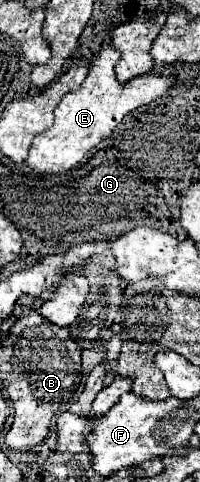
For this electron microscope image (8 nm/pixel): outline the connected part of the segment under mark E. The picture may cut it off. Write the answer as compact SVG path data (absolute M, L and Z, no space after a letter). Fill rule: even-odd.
M106 46L94 64L90 66L90 72L82 86L62 98L58 108L54 110L54 124L38 134L30 146L30 154L26 160L26 166L32 171L44 172L44 174L58 174L58 172L68 172L72 170L88 150L98 146L104 138L110 136L110 132L118 126L118 122L132 110L150 104L158 96L166 94L176 78L172 76L143 74L134 78L132 82L118 84L114 76L114 64L118 62L120 52L114 50L112 46Z

